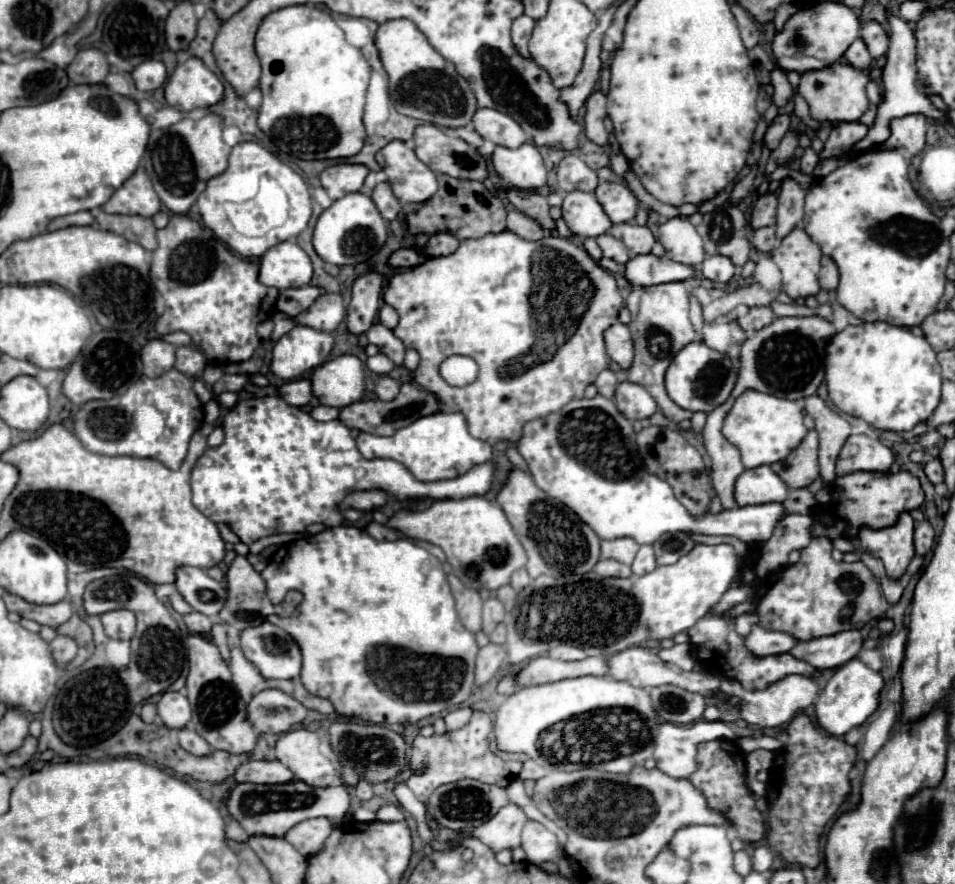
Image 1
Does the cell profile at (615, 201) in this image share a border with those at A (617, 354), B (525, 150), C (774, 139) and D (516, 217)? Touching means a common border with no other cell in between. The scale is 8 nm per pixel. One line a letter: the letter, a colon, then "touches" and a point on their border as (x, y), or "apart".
A: apart
B: apart
C: apart
D: apart

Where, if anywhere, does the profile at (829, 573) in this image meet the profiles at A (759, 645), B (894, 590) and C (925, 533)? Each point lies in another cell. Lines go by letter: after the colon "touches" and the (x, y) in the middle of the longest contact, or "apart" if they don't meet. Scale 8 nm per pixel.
A: touches (779, 631)
B: touches (886, 599)
C: apart

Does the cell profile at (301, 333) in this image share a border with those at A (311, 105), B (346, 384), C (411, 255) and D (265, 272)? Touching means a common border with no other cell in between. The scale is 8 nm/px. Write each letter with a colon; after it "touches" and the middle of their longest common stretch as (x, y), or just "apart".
A: apart
B: touches (319, 365)
C: apart
D: apart

